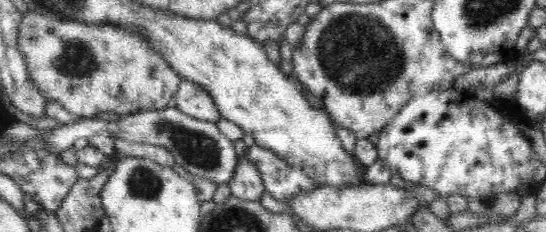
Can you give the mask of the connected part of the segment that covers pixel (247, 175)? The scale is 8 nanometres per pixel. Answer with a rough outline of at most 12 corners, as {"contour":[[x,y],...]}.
{"contour":[[239,158],[231,197],[260,202],[266,188],[257,167]]}

